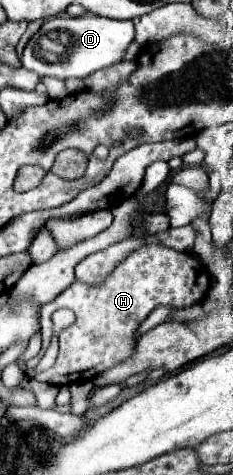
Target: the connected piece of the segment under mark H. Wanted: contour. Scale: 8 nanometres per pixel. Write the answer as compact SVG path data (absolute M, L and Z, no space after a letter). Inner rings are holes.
M145 243L143 247L131 251L101 285L75 281L51 303L41 307L39 323L43 327L43 347L39 355L25 361L27 377L35 377L37 381L51 385L75 383L75 377L89 379L129 359L129 355L135 351L135 333L139 325L157 305L191 307L207 295L209 275L199 273L199 269L201 265L191 253L175 253L175 249L169 249L161 243ZM59 309L71 309L75 313L75 321L69 327L55 331L51 315ZM53 337L59 341L57 361L49 371L35 373L35 365L43 357Z

